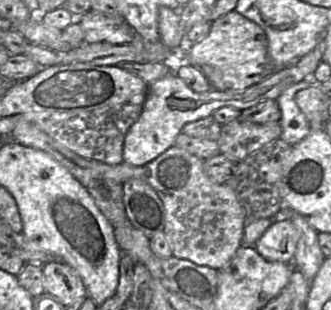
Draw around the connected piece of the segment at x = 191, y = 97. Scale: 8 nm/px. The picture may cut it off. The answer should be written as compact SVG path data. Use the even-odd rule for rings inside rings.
M294 64L276 69L263 81L244 90L211 89L208 92L197 93L176 74L171 73L149 85L141 114L126 133L123 162L133 166L146 165L175 145L176 138L182 132L185 124L212 116L217 109L222 107L233 107L242 111L264 100L276 100L287 87L305 78L304 73Z

